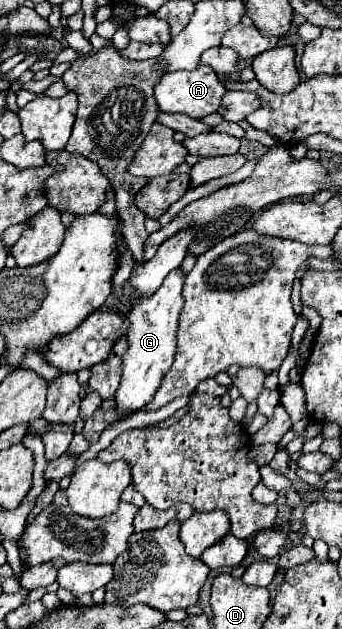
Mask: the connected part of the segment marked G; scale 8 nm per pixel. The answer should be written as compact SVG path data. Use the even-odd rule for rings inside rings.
M177 268L163 280L159 290L151 298L135 304L135 308L127 316L129 330L127 330L125 338L129 342L129 348L123 354L121 384L119 384L119 390L115 392L115 408L121 416L129 416L129 414L141 410L143 406L147 406L153 400L157 388L161 386L161 380L165 378L167 370L173 364L175 346L177 346L177 338L175 338L177 318L183 308L183 296L181 296L183 280L185 280L185 276Z

